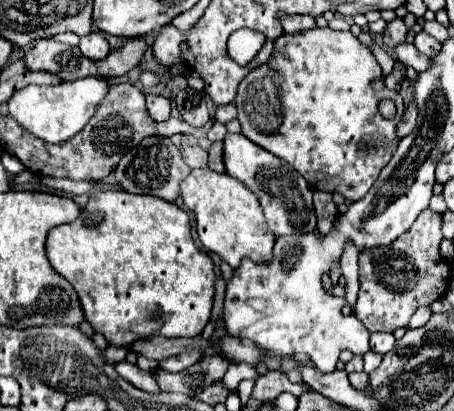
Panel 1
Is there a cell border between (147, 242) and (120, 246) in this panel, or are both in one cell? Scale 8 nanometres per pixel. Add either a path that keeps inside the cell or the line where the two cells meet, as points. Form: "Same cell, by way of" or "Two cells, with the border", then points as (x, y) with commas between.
Same cell, by way of (134, 245)

